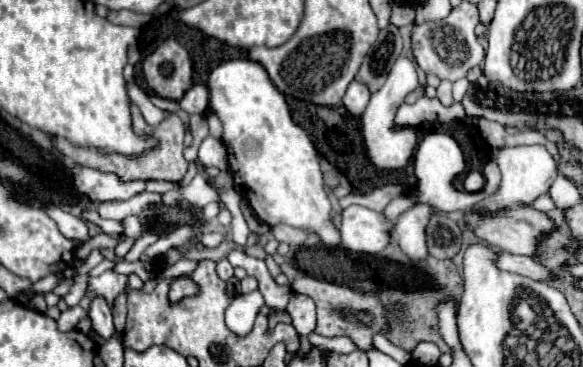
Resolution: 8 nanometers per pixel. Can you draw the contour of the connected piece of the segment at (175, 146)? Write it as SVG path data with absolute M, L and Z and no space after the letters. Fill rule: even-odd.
M132 102L130 104L130 114L132 114L132 128L138 136L142 138L154 138L156 146L150 150L144 150L138 156L122 156L122 154L102 154L102 152L92 152L90 148L84 146L74 146L70 144L66 138L60 136L50 136L50 142L54 148L58 148L64 156L68 156L74 162L80 164L88 164L88 166L96 166L102 168L106 172L116 172L118 176L122 176L124 180L166 180L166 182L180 182L184 178L184 174L188 172L188 160L184 158L184 124L178 116L168 116L164 118L158 126L148 126L142 112L138 110L138 106Z

